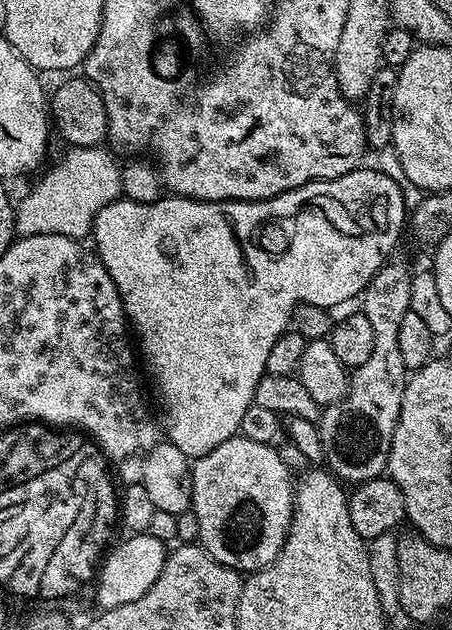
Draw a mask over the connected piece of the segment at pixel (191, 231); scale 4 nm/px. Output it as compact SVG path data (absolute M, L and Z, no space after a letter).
M359 167L348 175L331 181L313 181L266 201L197 201L191 197L163 195L156 201L119 199L111 205L105 205L96 215L92 230L96 256L104 263L108 275L112 275L116 283L129 324L137 334L137 348L141 356L142 353L146 356L146 365L154 376L154 385L158 388L158 397L162 400L163 411L166 412L165 436L189 459L197 459L220 447L220 443L241 430L238 428L241 427L246 412L254 405L258 384L267 374L268 353L282 334L291 328L292 318L299 305L315 305L330 311L333 310L333 305L342 305L353 297L355 300L366 290L366 284L382 270L383 265L391 260L393 253L390 252L397 247L398 240L402 237L402 228L405 225L407 228L408 210L400 185L388 175L380 173L377 168L366 168Z

